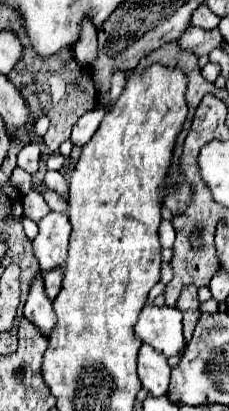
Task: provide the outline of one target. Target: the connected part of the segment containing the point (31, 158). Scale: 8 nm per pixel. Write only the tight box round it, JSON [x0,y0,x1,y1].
[18,143,40,173]

